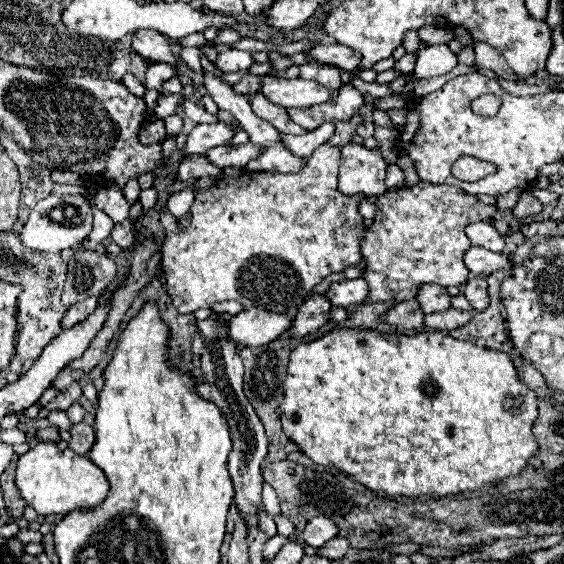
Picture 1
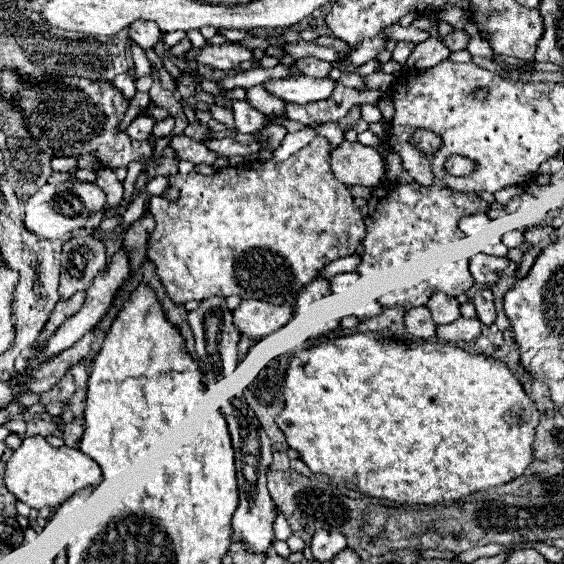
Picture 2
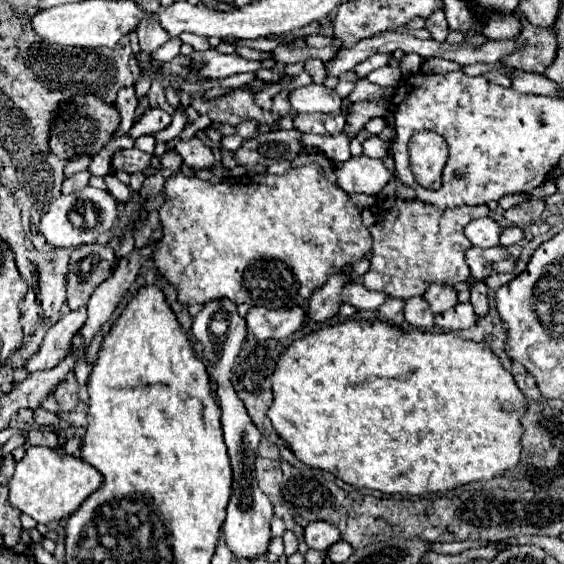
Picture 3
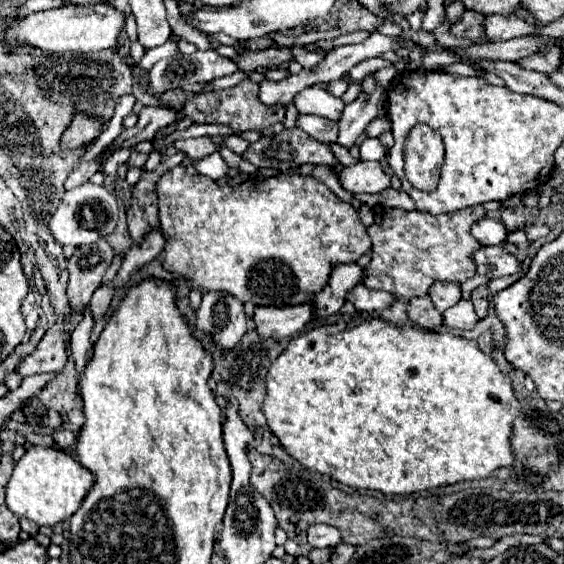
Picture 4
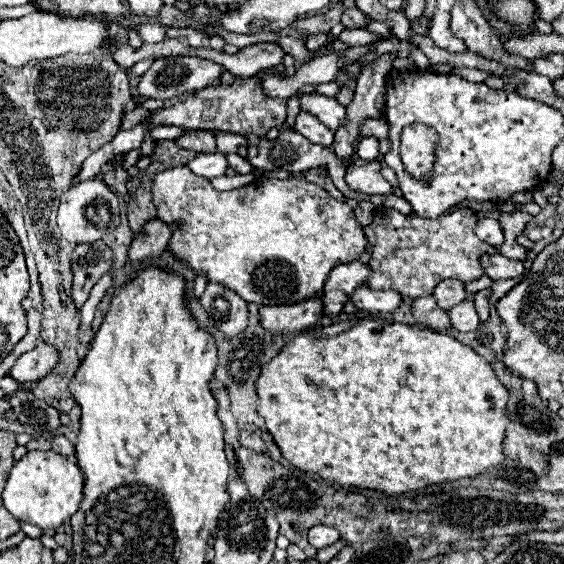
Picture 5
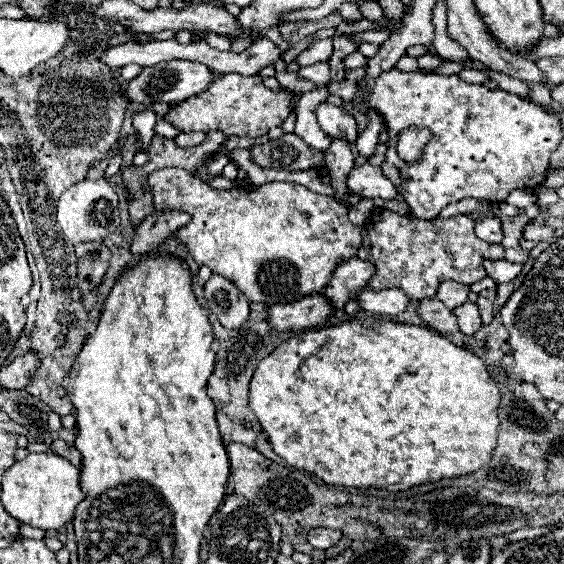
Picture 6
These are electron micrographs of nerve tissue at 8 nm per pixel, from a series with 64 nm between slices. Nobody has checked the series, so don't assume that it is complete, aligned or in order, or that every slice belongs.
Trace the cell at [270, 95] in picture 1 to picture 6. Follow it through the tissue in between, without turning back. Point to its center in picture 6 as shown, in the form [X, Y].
[334, 122]

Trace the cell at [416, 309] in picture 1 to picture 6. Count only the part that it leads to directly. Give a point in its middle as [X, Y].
[434, 314]

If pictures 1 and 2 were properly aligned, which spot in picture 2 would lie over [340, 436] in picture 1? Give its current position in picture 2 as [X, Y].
[347, 446]

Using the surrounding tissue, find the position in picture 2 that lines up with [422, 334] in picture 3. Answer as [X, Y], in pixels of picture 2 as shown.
[429, 345]

